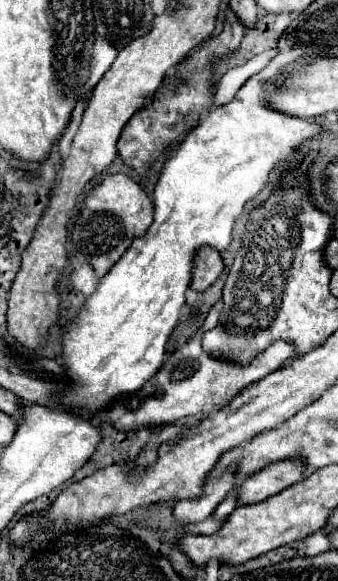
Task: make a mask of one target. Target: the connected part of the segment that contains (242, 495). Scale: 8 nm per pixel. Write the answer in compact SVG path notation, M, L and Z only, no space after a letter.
M285 460L285 462L275 462L273 466L267 466L265 470L249 476L245 482L241 482L235 492L237 492L237 502L243 504L255 504L263 502L269 496L275 496L277 492L293 486L299 482L305 474L305 466L297 460Z

